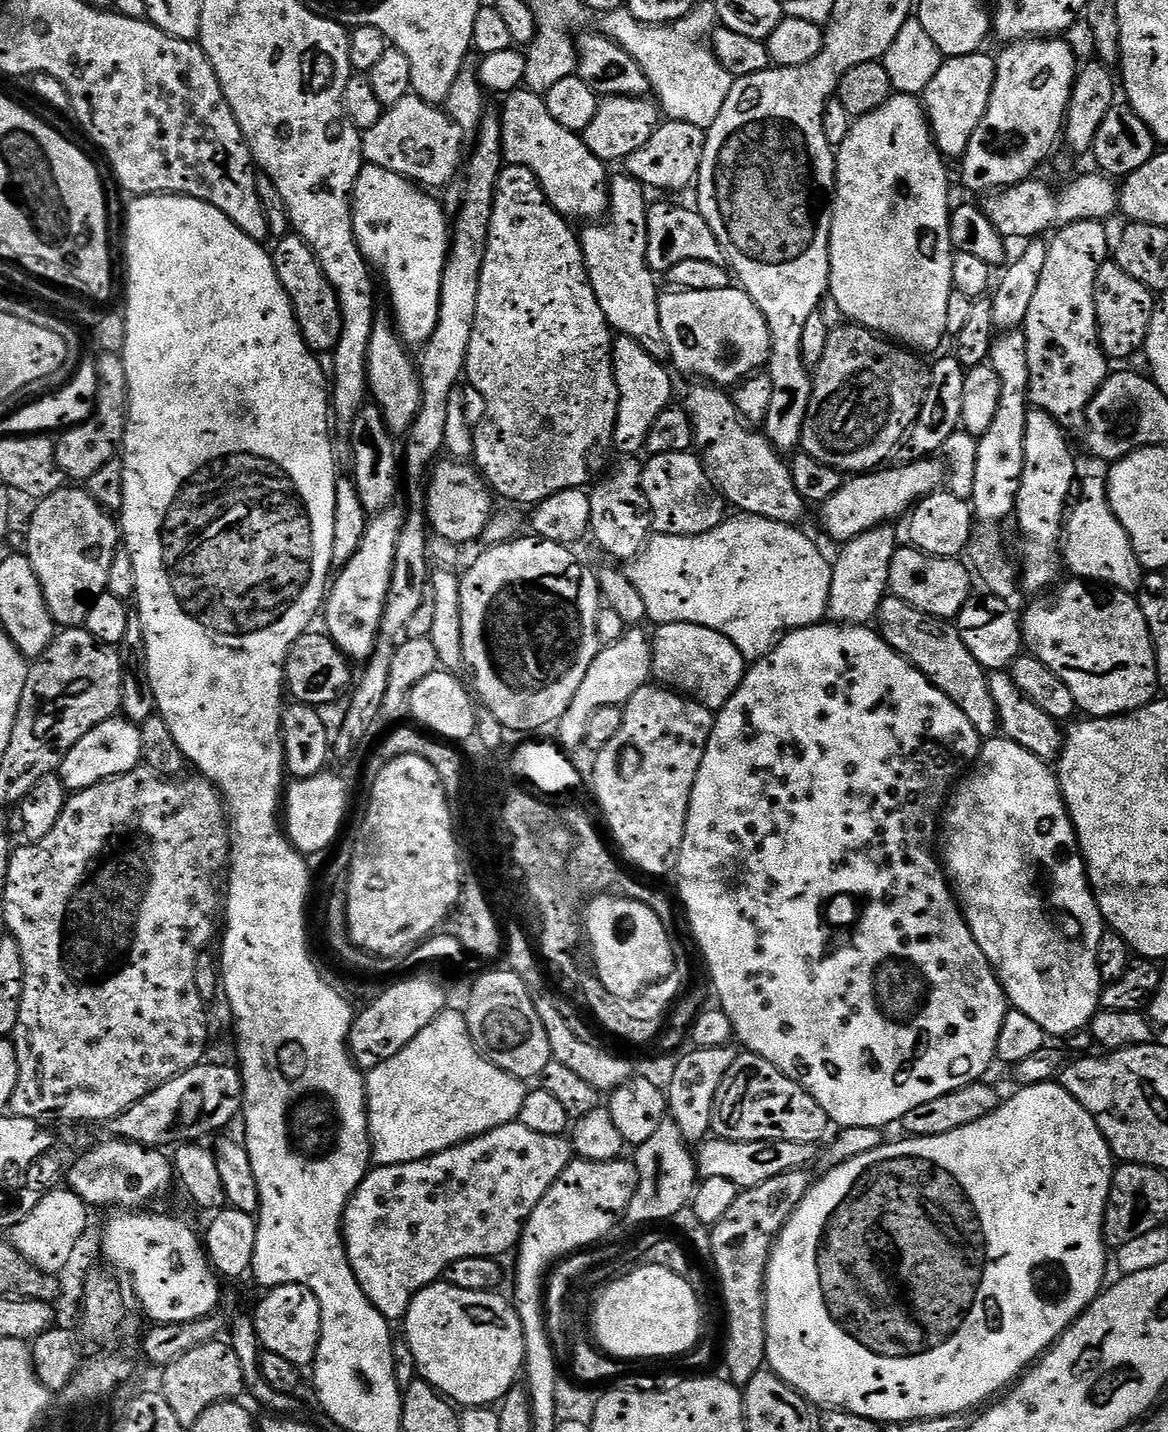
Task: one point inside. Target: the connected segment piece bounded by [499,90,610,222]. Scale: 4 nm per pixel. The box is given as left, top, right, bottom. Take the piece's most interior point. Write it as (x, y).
(575, 182)

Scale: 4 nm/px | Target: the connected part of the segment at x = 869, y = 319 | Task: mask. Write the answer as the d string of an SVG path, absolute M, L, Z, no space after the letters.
M893 94L882 106L878 106L878 110L868 112L864 116L855 117L851 121L852 129L844 136L844 141L838 144L835 149L836 153L836 198L832 201L832 229L830 230L830 246L827 252L830 254L830 278L828 279L828 292L830 300L836 303L836 308L845 317L845 321L851 322L859 327L868 328L871 332L875 332L885 338L891 338L893 341L899 342L904 346L916 346L912 344L940 344L946 340L948 327L946 326L946 306L950 306L950 298L953 294L952 286L952 257L954 249L952 247L952 235L950 234L950 226L952 225L952 212L948 208L948 168L945 157L941 156L940 149L936 146L936 140L932 136L932 128L928 125L928 113L924 111L923 103L917 97L905 96L903 94Z

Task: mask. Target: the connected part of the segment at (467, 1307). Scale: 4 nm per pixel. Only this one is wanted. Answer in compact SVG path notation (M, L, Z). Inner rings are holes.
M437 1282L431 1284L429 1288L423 1288L421 1292L410 1302L408 1313L404 1316L402 1327L404 1336L408 1339L408 1352L412 1355L412 1360L416 1363L419 1379L425 1380L431 1388L436 1389L441 1396L447 1398L453 1405L464 1408L486 1408L496 1406L508 1395L508 1391L517 1387L516 1375L521 1375L524 1366L524 1335L522 1334L522 1322L518 1318L515 1307L507 1299L500 1297L499 1291L475 1292L474 1290L462 1290L455 1288L447 1282Z

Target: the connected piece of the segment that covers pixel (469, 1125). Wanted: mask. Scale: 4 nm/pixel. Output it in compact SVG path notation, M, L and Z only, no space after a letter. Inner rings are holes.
M448 1006L418 1036L392 1058L366 1076L368 1133L372 1139L372 1164L405 1164L438 1154L503 1124L511 1124L522 1110L530 1088L514 1074L494 1066L476 1047L467 1029L465 1013Z

